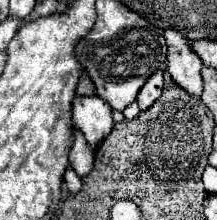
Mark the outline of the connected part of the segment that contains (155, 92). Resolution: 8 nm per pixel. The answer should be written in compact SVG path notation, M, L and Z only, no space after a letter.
M158 70L158 72L154 72L154 76L150 76L150 80L142 86L142 92L138 94L136 102L138 102L140 110L150 108L158 100L158 96L162 94L162 86L164 86L164 72Z

